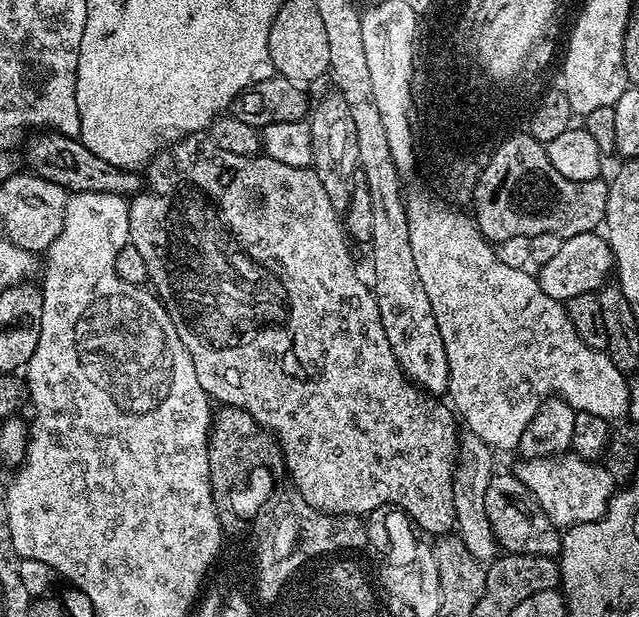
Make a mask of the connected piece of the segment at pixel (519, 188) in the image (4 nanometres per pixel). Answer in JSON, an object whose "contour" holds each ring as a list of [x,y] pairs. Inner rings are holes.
{"contour":[[[510,134],[505,139],[498,144],[501,151],[494,152],[494,163],[483,176],[482,186],[478,189],[478,209],[472,213],[487,240],[497,242],[536,234],[556,234],[565,238],[603,227],[610,189],[605,179],[576,182],[576,186],[560,182],[560,170],[548,162],[543,141],[529,134]],[[550,190],[552,202],[570,208],[546,208],[550,206]]]}

